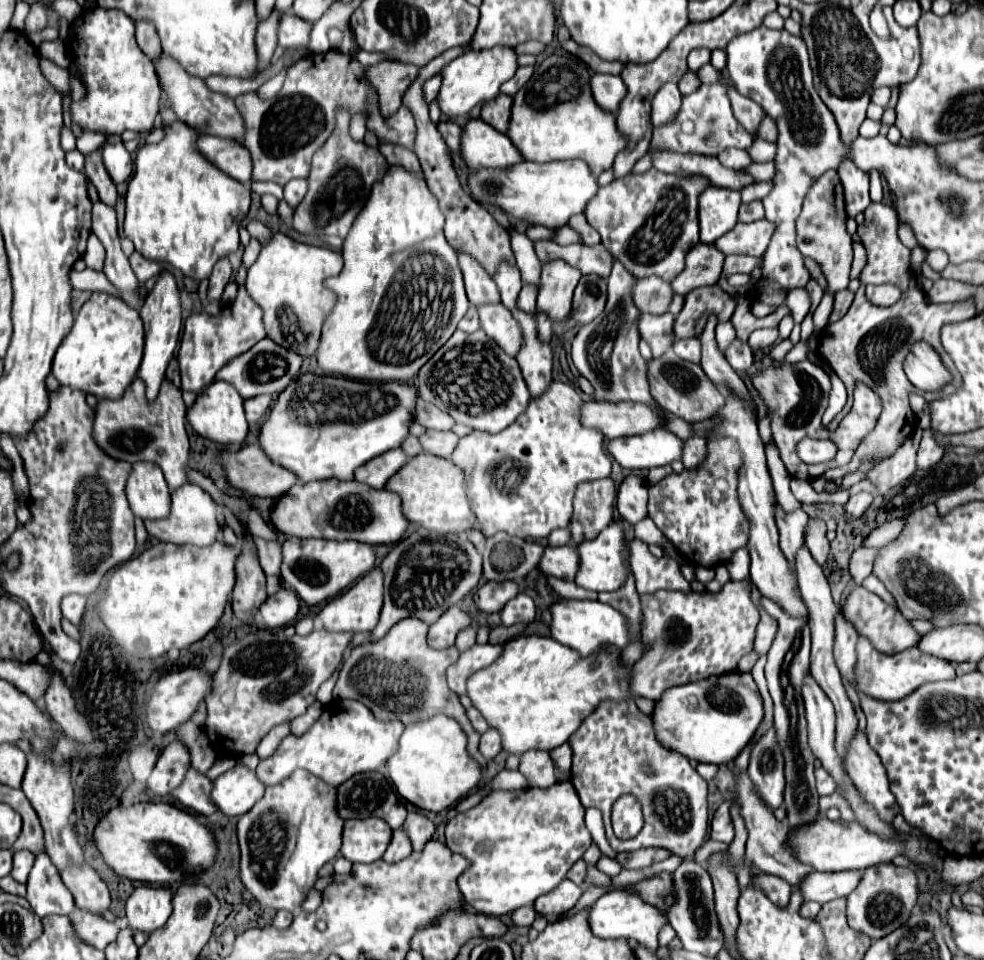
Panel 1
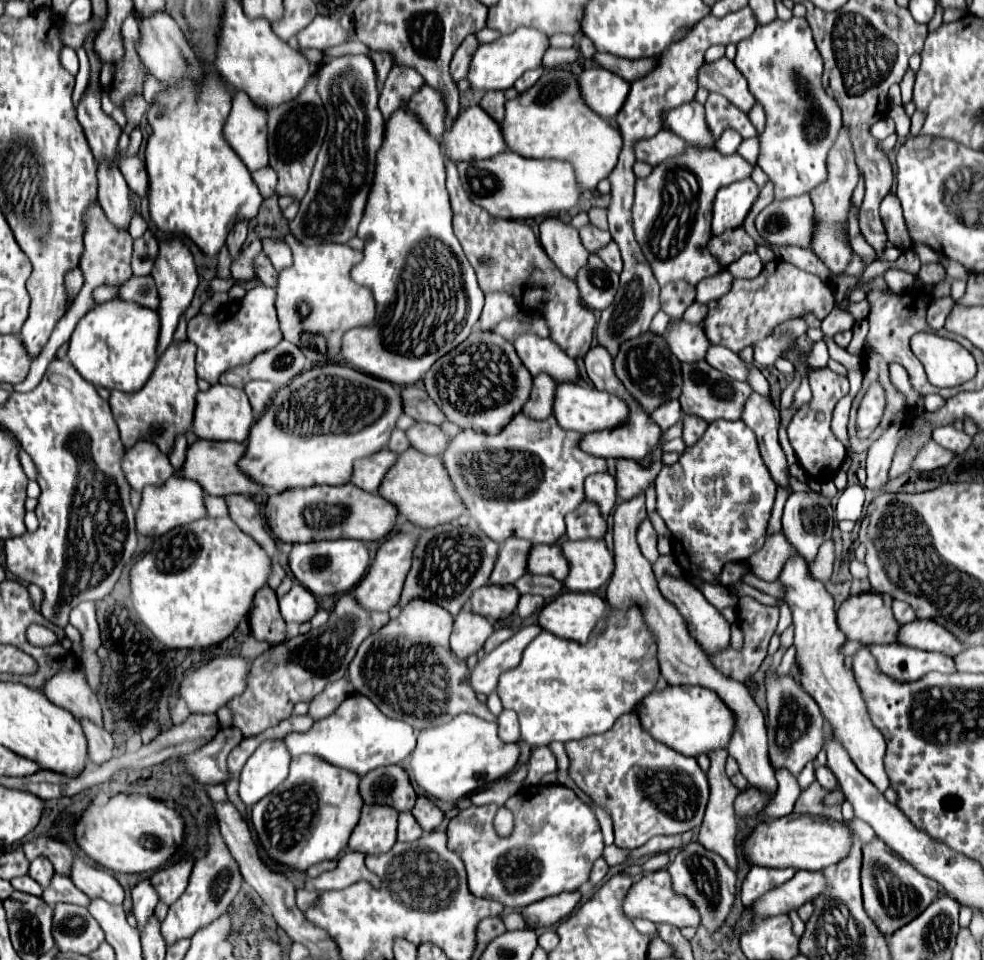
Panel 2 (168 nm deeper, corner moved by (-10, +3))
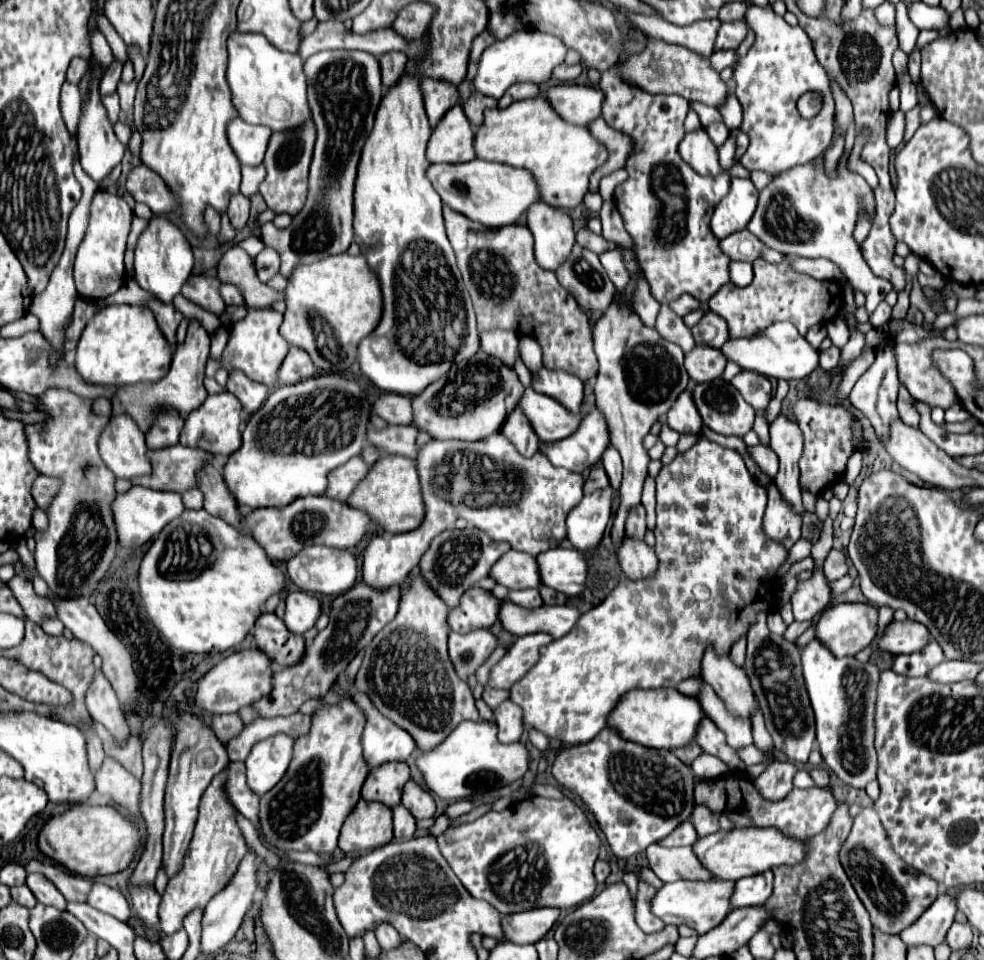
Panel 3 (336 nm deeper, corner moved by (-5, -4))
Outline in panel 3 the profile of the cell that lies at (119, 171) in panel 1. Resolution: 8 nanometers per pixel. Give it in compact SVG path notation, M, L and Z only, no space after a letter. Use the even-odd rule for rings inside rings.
M135 166L127 176L127 192L137 200L147 204L153 214L163 214L173 210L173 194L161 182L161 178L147 166Z

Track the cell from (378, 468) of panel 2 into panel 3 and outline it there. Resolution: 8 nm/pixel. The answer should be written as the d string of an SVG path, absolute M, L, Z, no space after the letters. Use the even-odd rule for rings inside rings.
M353 458L347 464L339 466L337 470L329 472L329 486L327 492L331 498L341 498L347 500L353 492L353 488L365 478L365 474L369 472L369 466L363 462L363 458Z

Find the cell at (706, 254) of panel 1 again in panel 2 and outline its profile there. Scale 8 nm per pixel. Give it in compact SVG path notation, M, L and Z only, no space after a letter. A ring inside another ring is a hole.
M744 227L730 229L718 237L712 237L712 241L708 245L712 255L716 255L724 267L728 267L740 255L756 251L756 247L758 247L758 243L744 231Z

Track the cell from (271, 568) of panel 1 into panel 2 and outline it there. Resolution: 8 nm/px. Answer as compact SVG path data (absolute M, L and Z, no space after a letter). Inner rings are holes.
M226 495L224 499L226 499L230 519L236 521L236 525L244 533L254 537L268 551L268 555L276 559L276 541L274 541L272 533L266 529L256 503L246 495Z

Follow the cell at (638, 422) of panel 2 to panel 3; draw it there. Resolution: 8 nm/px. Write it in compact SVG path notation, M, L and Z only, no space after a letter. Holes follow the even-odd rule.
M595 408L581 422L581 430L577 430L577 434L571 434L561 442L541 444L541 452L545 452L545 456L553 462L553 466L583 472L587 468L593 468L601 460L601 454L607 450L609 444L611 438L607 420L601 414L601 410Z

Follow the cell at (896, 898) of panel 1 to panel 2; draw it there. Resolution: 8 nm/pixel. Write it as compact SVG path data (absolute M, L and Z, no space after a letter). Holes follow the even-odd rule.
M874 837L862 847L864 909L868 917L876 923L876 927L882 931L882 935L890 937L894 931L916 919L938 897L938 887L940 885L934 879L916 871L908 861L904 861L878 837Z

